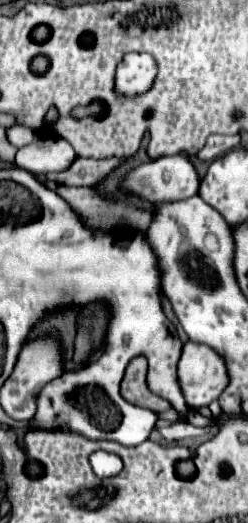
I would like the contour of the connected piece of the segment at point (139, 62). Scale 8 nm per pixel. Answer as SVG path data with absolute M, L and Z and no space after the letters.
M125 55L117 67L115 89L121 95L145 93L157 75L151 55Z

